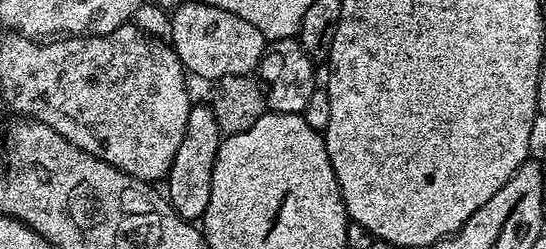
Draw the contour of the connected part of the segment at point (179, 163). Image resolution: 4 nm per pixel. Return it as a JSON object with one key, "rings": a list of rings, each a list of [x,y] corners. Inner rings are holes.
{"rings":[[[191,104],[186,133],[182,136],[182,142],[172,159],[168,174],[168,182],[170,181],[168,200],[171,210],[184,221],[194,223],[206,215],[212,191],[214,160],[218,158],[219,144],[220,130],[209,104]]]}

